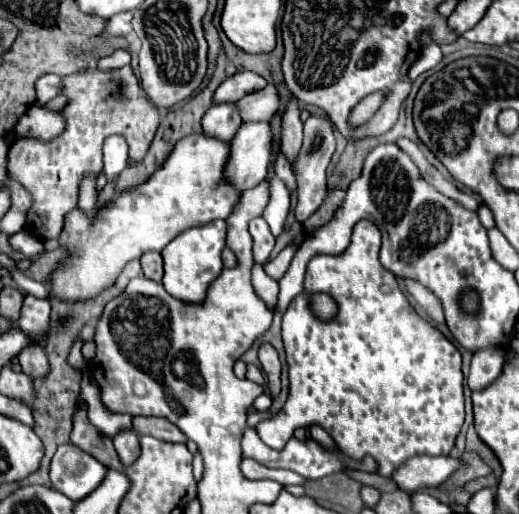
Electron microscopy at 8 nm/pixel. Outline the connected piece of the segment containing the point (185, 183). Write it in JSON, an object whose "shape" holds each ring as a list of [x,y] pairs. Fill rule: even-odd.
{"shape":[[[204,133],[188,135],[174,145],[174,149],[164,159],[160,169],[156,169],[144,183],[124,189],[110,205],[90,213],[84,213],[80,207],[72,209],[66,215],[64,229],[58,237],[60,249],[66,251],[66,257],[48,277],[48,285],[54,297],[58,297],[64,303],[90,301],[100,293],[108,291],[110,287],[114,287],[118,275],[132,259],[138,259],[146,251],[162,251],[172,241],[172,237],[190,229],[192,225],[196,227],[214,219],[226,219],[240,197],[240,191],[222,181],[222,167],[226,159],[228,159],[228,143],[208,137]]]}

